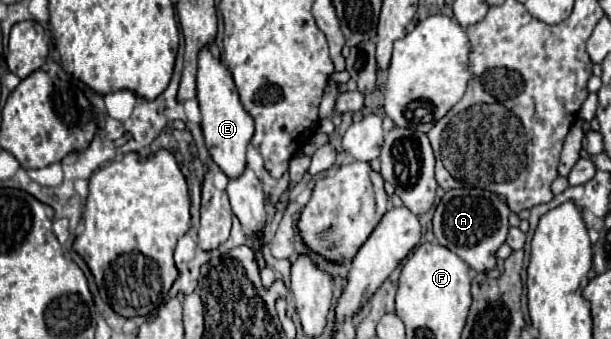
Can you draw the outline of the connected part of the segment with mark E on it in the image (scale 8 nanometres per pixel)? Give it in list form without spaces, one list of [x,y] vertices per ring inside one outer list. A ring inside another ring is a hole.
[[[203,47],[199,51],[197,67],[197,101],[201,109],[201,129],[205,145],[211,153],[211,159],[223,169],[223,173],[227,177],[237,177],[237,173],[245,169],[245,151],[249,139],[253,137],[253,119],[249,117],[249,113],[245,113],[239,101],[231,71],[221,63],[221,59],[215,59],[211,55],[209,47]]]

